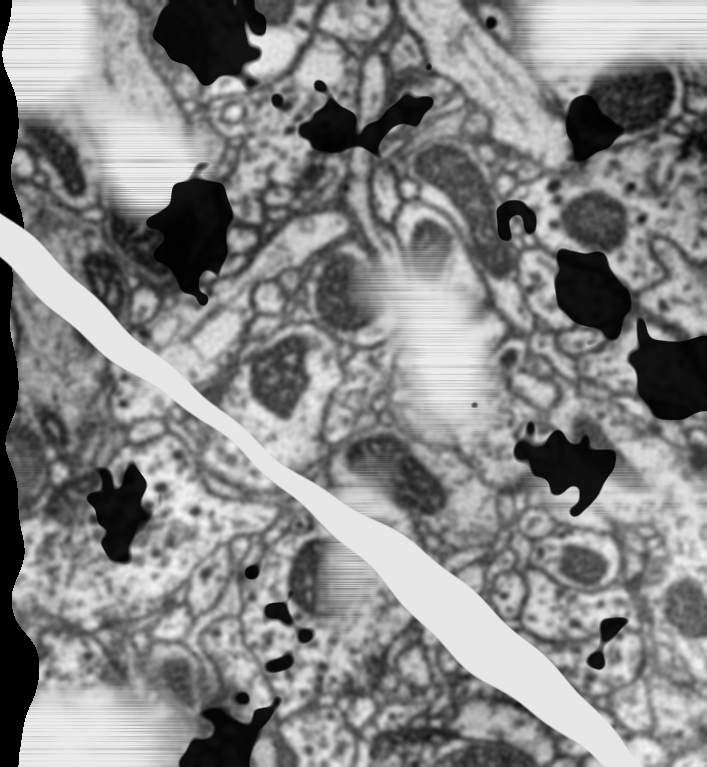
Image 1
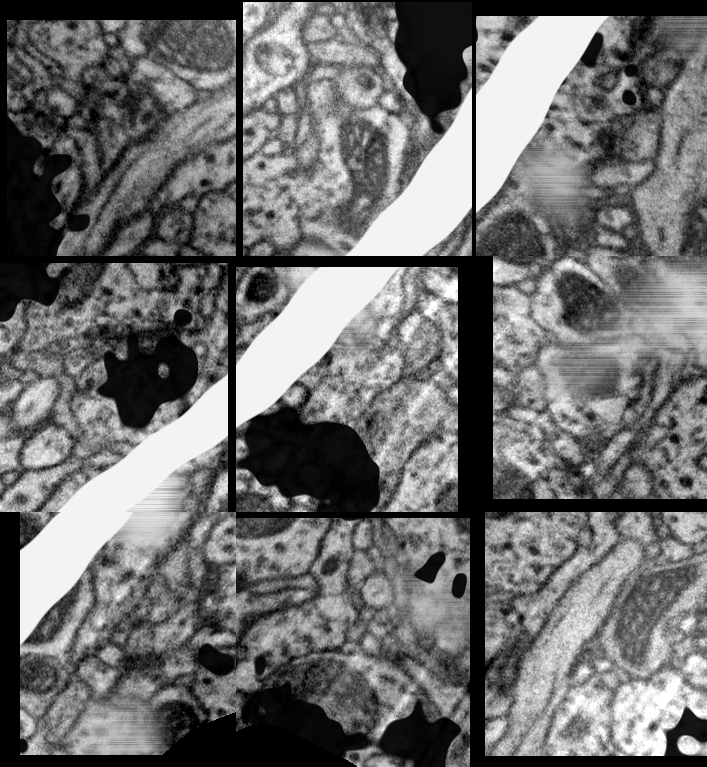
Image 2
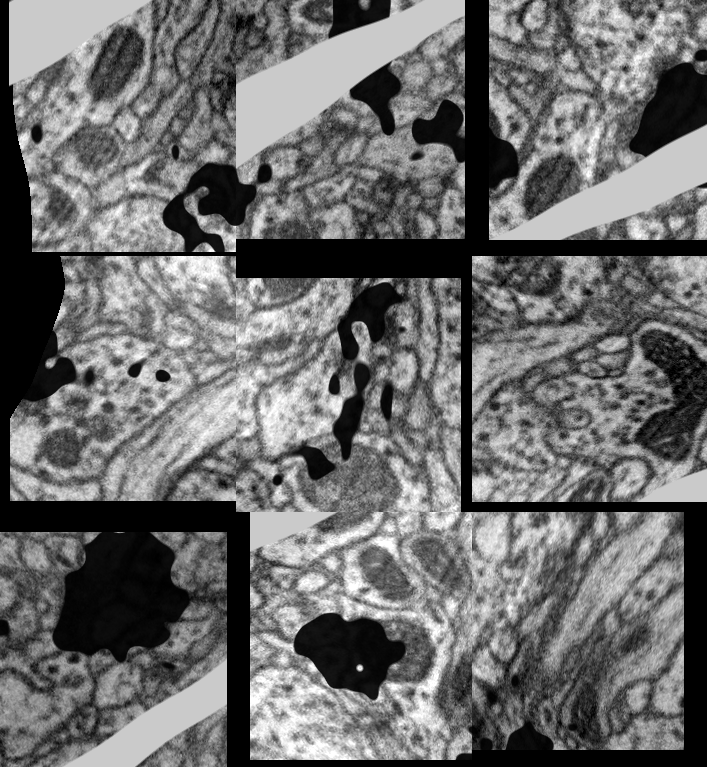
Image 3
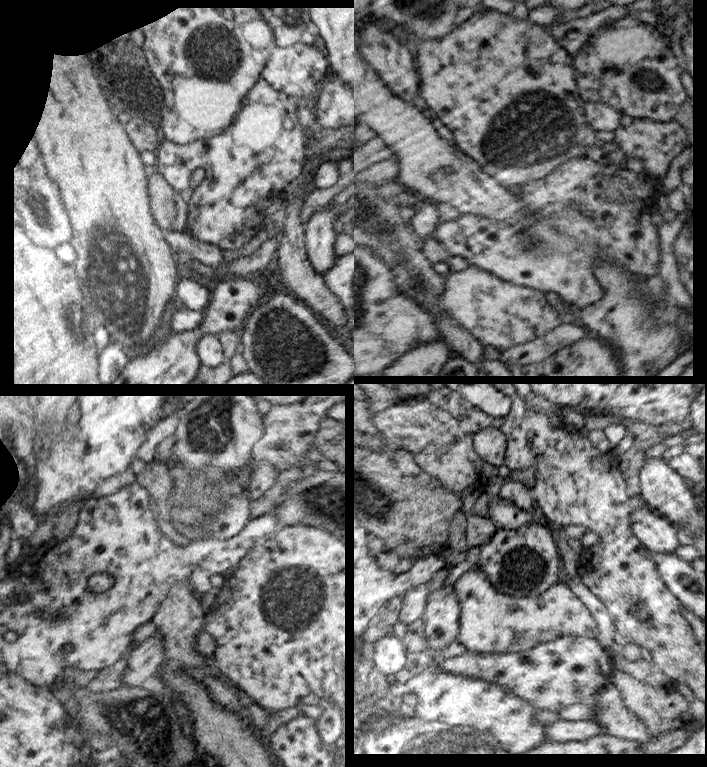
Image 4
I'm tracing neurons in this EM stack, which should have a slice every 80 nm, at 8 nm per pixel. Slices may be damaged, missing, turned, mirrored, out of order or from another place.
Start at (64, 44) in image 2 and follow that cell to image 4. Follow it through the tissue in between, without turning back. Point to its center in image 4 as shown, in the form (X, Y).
(650, 142)

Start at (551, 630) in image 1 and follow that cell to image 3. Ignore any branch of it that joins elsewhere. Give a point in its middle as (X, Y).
(334, 292)

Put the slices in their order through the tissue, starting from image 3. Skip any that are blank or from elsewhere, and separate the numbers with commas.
3, 2, 4, 1

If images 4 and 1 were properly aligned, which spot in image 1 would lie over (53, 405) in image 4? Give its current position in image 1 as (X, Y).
(79, 364)

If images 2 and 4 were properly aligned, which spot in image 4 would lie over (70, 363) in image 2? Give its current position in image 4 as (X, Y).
(631, 440)

